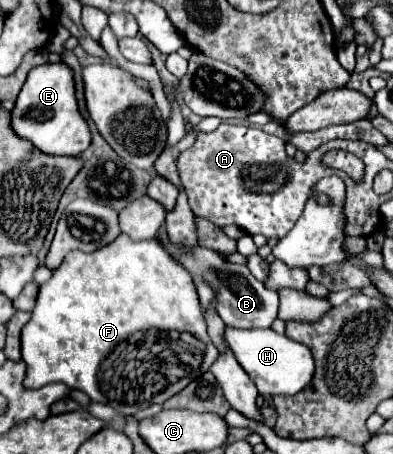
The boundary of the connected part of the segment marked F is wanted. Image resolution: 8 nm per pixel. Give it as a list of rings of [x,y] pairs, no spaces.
[[[124,233],[92,253],[68,253],[52,279],[40,285],[32,317],[22,329],[22,359],[28,365],[26,387],[64,383],[84,391],[94,403],[110,405],[120,415],[164,403],[208,371],[216,357],[218,349],[208,337],[190,271],[180,267],[158,239],[132,241]]]

